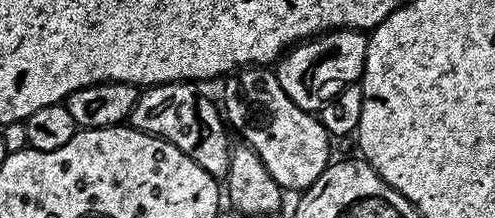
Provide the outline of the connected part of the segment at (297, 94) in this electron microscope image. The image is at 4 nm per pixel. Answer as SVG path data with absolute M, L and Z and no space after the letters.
M336 29L324 31L302 43L295 44L286 53L279 56L273 70L281 89L289 96L289 101L306 111L317 113L341 89L350 83L362 80L365 61L367 60L368 36L361 31Z

